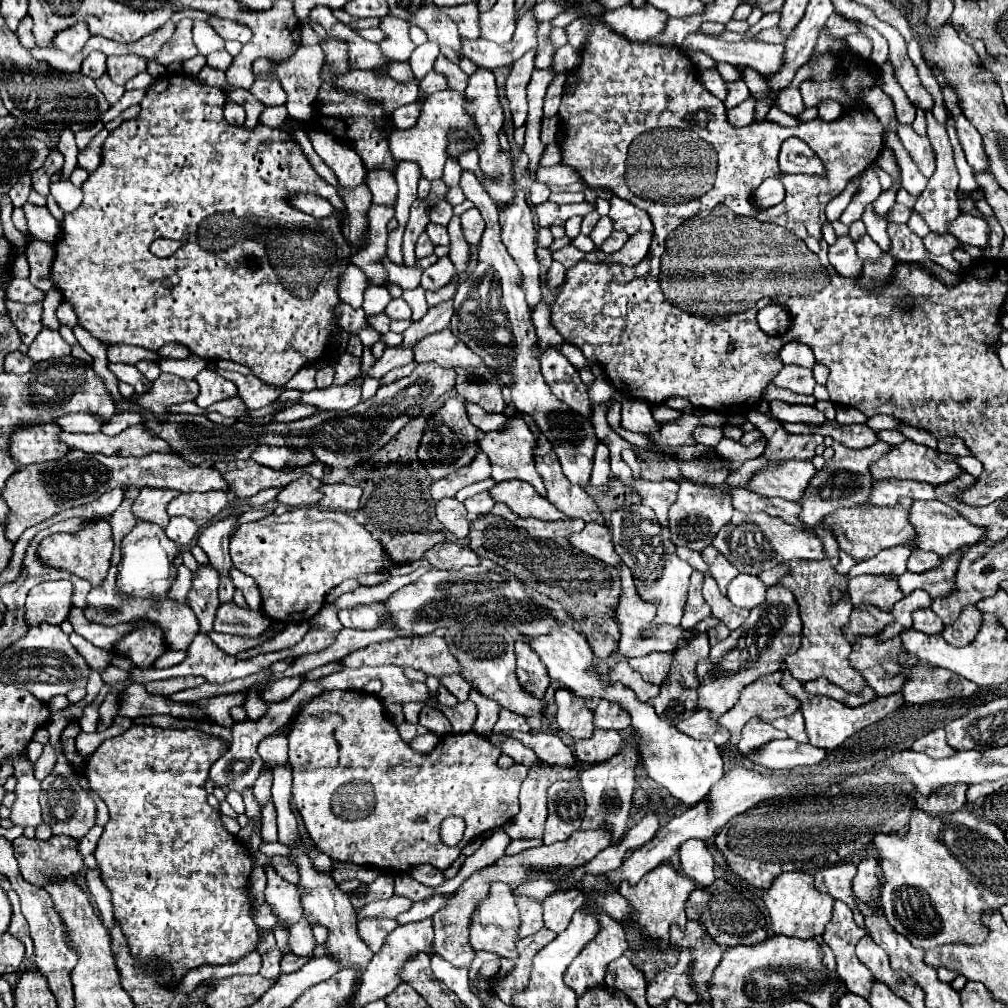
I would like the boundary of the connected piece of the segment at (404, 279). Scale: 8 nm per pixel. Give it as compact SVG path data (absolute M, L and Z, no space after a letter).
M383 259L383 265L389 273L389 283L399 283L403 289L415 289L421 281L421 269L419 267L401 267L393 265L389 259Z

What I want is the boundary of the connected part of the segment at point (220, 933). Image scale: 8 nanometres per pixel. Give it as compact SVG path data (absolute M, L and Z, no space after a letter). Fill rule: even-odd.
M133 725L123 735L103 741L85 763L87 783L99 793L111 815L97 843L95 859L111 893L115 919L121 923L139 971L165 987L181 985L183 977L193 969L237 963L255 951L259 941L247 899L251 857L225 831L221 813L207 803L203 787L209 767L223 755L225 745L201 731Z

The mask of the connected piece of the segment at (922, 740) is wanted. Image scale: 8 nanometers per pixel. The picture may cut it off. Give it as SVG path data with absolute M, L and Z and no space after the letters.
M937 729L937 731L931 731L923 737L919 737L913 745L911 745L913 751L923 751L927 753L929 757L933 759L941 759L941 757L951 757L955 753L955 749L951 749L945 741L945 731L943 729Z

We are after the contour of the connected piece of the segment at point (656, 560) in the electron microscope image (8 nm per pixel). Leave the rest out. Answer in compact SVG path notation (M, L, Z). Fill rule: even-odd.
M629 505L613 511L611 535L613 535L615 553L633 571L637 595L641 595L641 599L645 601L657 601L657 615L649 625L641 629L641 637L647 637L653 629L661 625L679 625L681 615L685 613L687 587L693 569L689 563L677 557L675 545L669 539L669 529L657 523L657 517L653 515L653 511L649 511L649 507Z

